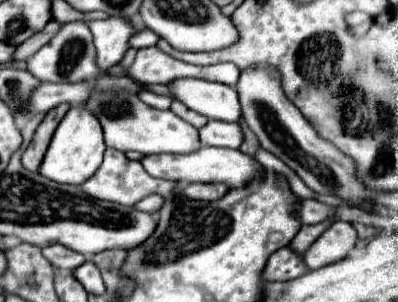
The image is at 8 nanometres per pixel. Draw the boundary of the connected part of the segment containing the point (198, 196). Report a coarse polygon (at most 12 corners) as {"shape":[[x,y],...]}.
{"shape":[[188,184],[184,194],[192,200],[218,200],[226,184]]}

